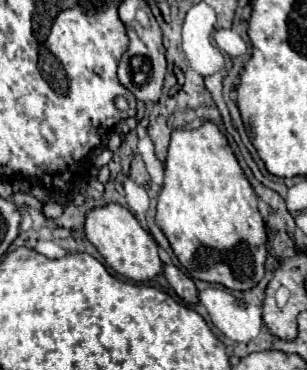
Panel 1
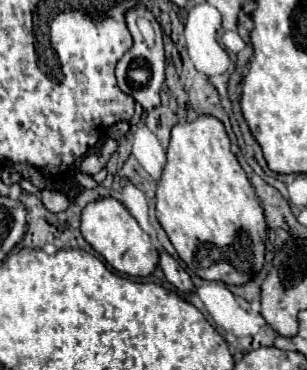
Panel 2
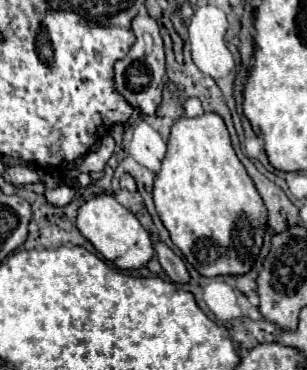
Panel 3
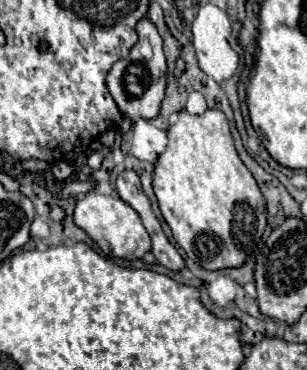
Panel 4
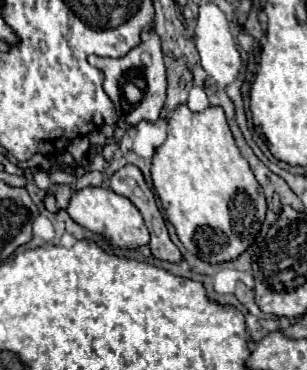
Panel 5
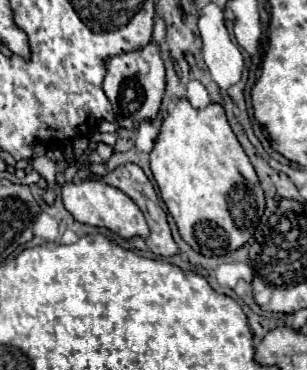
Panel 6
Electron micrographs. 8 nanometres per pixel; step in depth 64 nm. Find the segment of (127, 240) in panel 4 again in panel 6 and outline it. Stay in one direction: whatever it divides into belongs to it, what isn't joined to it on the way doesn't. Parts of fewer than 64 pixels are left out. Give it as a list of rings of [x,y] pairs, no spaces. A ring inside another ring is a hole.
[[[82,180],[78,184],[66,184],[62,188],[62,196],[64,196],[66,210],[82,224],[88,224],[94,228],[106,228],[124,240],[130,240],[134,236],[140,236],[140,238],[148,236],[148,224],[140,208],[136,208],[136,204],[124,192],[104,184],[102,180]]]

